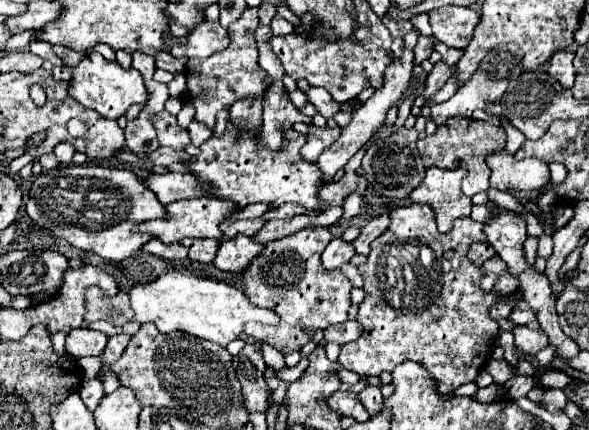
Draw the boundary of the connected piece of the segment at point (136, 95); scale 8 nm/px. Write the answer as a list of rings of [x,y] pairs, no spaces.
[[[91,51],[85,55],[85,59],[73,69],[73,77],[69,81],[69,95],[73,99],[77,99],[81,105],[85,105],[87,109],[95,109],[99,115],[103,115],[105,119],[119,119],[121,115],[125,115],[125,111],[133,105],[133,103],[147,103],[147,89],[143,85],[143,77],[137,69],[121,69],[115,61],[105,61],[103,55]]]

